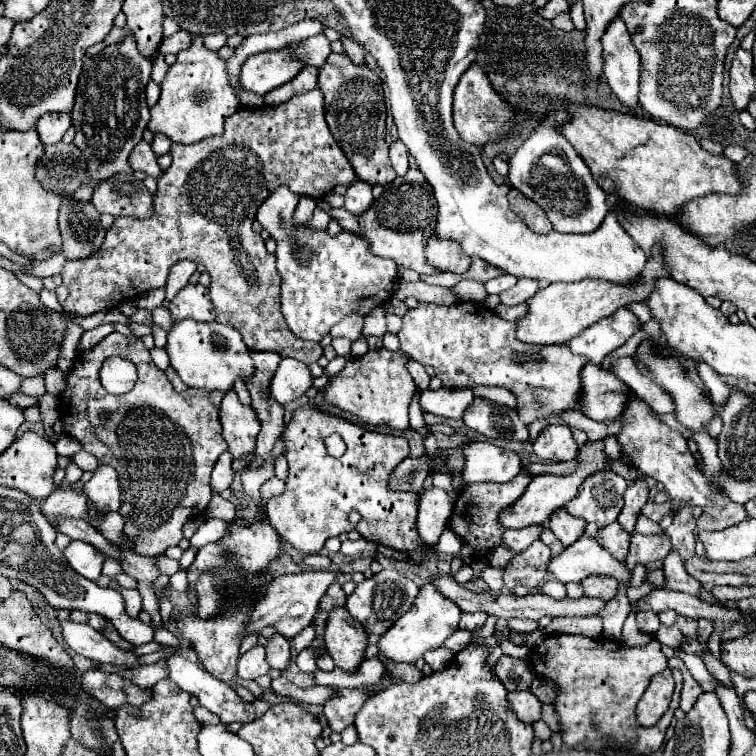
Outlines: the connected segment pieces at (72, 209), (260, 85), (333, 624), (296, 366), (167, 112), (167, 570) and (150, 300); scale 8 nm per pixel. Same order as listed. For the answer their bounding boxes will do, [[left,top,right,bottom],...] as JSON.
[[59,198,105,260],[241,48,305,94],[325,608,367,672],[271,358,313,404],[147,36,239,144],[155,556,187,574],[138,288,165,310]]

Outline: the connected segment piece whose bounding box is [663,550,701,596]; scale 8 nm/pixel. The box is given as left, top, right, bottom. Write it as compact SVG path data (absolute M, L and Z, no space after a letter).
M671 550L663 562L663 570L667 570L667 586L669 590L679 590L679 592L687 592L693 596L701 594L701 582L697 582L693 576L689 576L683 568L681 556L677 550Z

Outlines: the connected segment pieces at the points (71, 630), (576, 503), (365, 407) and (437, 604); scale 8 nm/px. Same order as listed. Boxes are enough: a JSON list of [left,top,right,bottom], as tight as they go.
[[59,620,137,668],[565,472,627,528],[325,350,417,430],[379,584,461,662]]

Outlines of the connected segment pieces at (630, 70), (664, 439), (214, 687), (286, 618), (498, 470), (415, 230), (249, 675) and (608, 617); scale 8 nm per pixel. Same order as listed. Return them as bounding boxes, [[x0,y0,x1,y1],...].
[[603,18,641,108],[617,396,749,530],[167,654,255,724],[243,570,337,638],[461,442,523,488],[327,168,437,274],[237,646,269,680],[598,586,632,641]]

